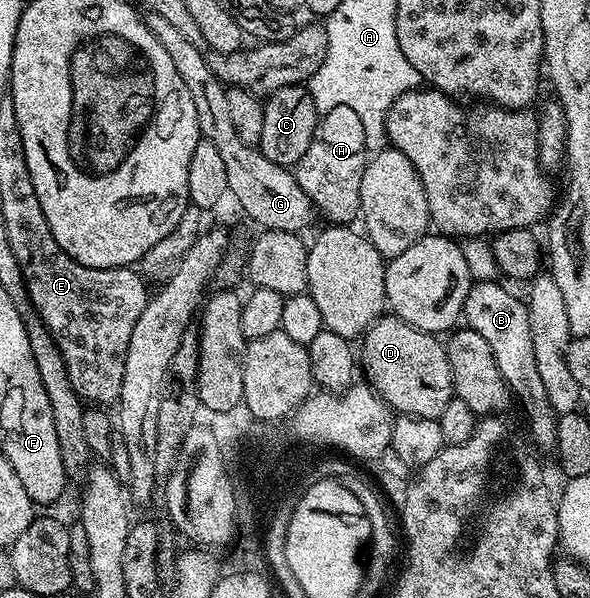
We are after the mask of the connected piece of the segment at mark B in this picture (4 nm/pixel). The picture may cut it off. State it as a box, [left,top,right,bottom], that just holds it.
[464,282,559,452]

